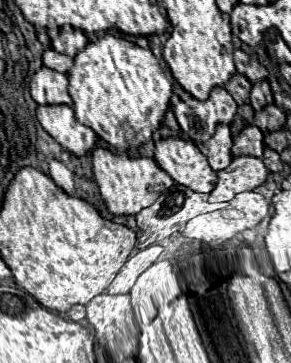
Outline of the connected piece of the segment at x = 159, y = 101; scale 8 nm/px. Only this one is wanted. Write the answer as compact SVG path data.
M107 33L101 39L87 43L87 47L75 55L75 65L71 67L67 77L69 77L69 95L73 99L75 117L83 125L91 127L103 141L107 141L117 151L137 149L143 143L147 143L153 131L161 125L167 107L170 107L171 83L165 77L151 49L143 49L123 37L113 37Z

